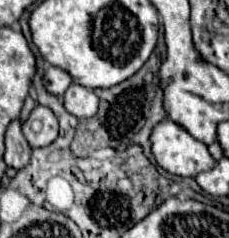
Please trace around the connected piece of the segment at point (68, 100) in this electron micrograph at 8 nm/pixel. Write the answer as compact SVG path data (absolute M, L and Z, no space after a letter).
M71 84L63 94L63 104L65 104L65 110L77 118L91 118L97 114L99 98L91 88Z

